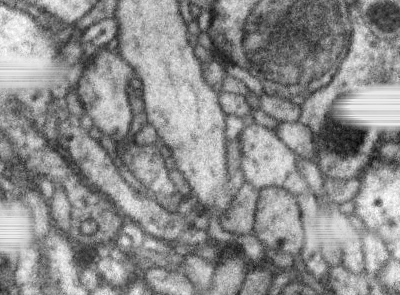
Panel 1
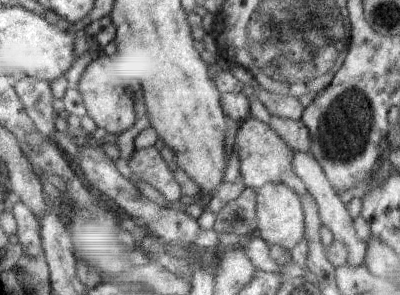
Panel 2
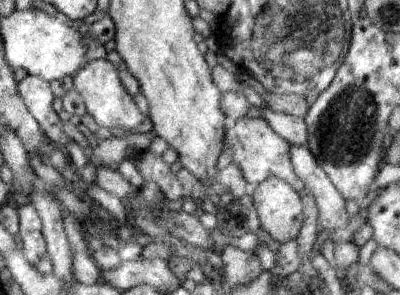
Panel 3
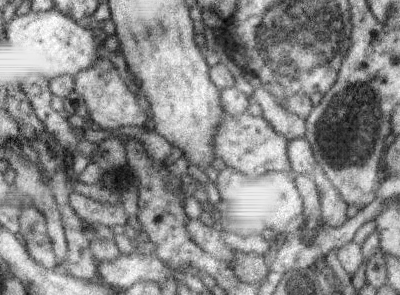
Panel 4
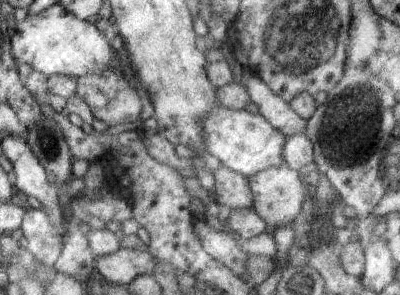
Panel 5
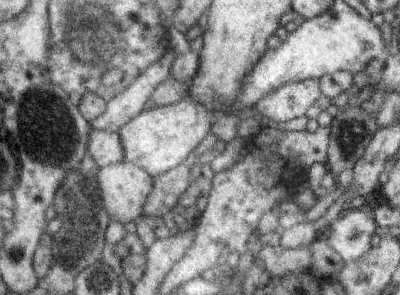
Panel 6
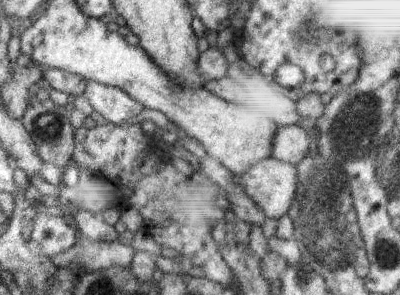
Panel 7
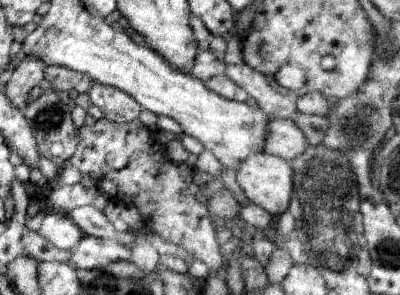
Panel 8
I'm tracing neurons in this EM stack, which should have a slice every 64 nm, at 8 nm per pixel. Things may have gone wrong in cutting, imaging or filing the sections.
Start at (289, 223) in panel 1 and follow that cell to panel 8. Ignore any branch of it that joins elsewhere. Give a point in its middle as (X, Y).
(268, 181)

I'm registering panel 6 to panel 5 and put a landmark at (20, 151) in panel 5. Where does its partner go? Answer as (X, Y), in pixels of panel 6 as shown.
(379, 151)

